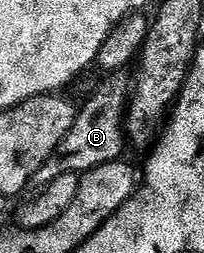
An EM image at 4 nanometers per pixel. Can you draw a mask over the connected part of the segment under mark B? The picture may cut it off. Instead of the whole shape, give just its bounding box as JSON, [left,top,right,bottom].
[39,73,131,183]

